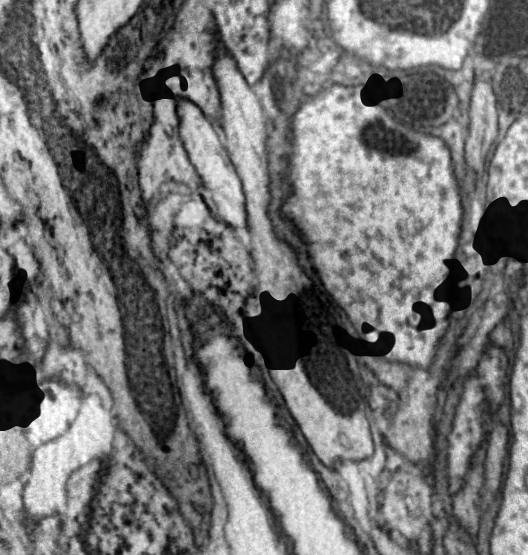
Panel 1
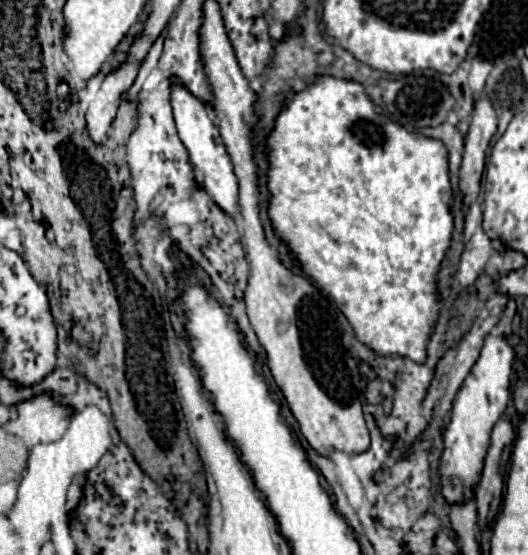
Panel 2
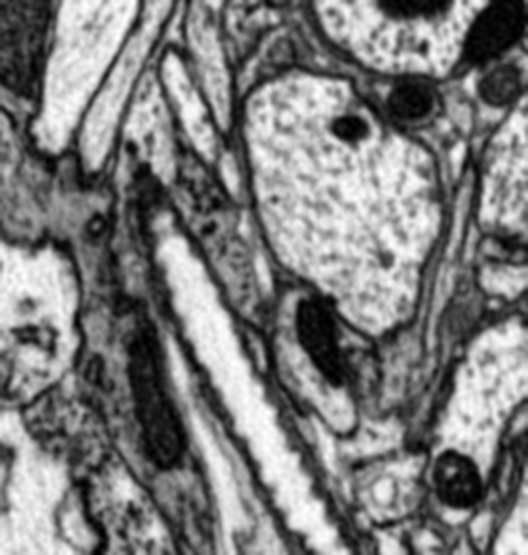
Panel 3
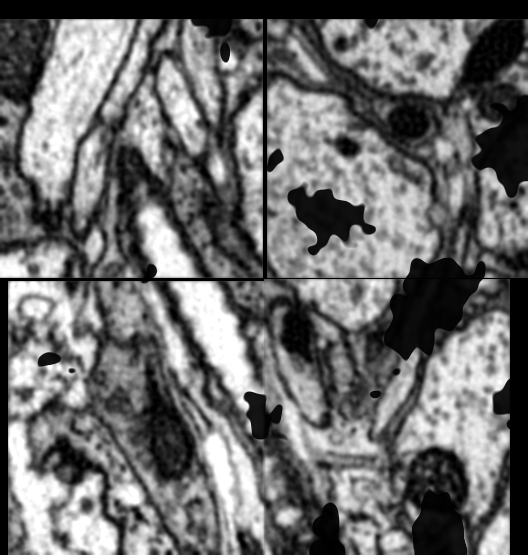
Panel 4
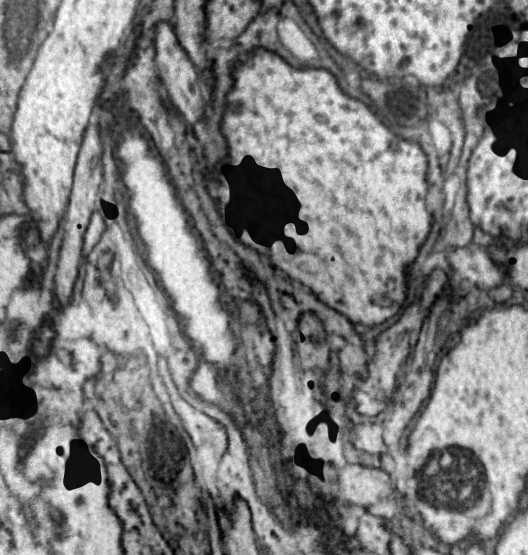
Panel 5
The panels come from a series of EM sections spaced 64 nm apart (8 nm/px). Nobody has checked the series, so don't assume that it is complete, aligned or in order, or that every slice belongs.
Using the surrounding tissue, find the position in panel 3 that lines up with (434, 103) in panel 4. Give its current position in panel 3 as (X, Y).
(431, 84)

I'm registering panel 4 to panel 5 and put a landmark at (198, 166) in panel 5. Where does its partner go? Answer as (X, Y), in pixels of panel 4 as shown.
(197, 184)

